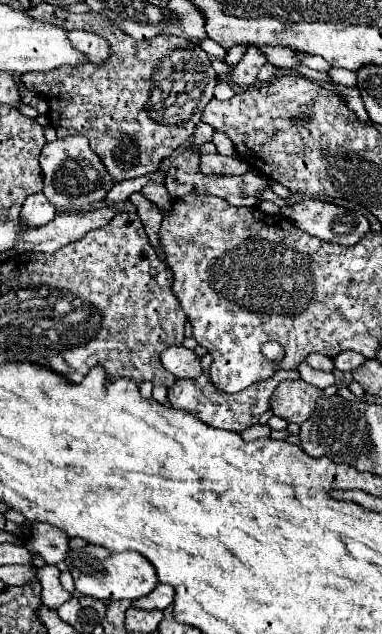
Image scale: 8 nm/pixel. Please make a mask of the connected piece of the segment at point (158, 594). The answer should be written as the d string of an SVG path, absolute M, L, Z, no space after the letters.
M157 585L149 595L133 601L133 607L135 609L165 609L173 603L173 595L175 595L175 589L171 585Z

